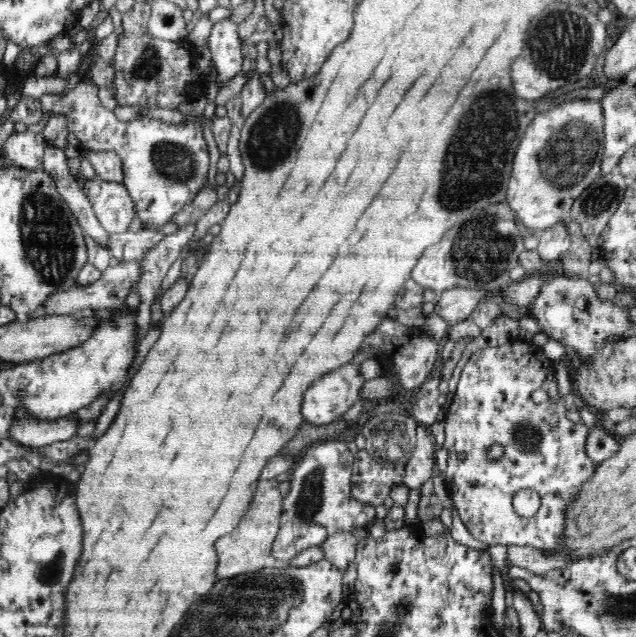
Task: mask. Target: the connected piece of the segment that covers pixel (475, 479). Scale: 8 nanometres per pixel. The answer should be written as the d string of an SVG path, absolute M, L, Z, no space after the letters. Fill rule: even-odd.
M521 339L508 342L501 346L479 349L471 354L471 357L463 367L457 384L457 389L452 397L452 402L443 414L443 428L441 431L445 434L444 447L447 448L449 455L445 471L445 489L451 496L452 501L454 501L458 515L467 527L469 533L471 533L476 540L486 543L487 546L491 544L499 545L499 543L501 543L501 545L506 546L519 545L533 547L540 550L551 550L556 548L564 538L562 533L564 530L564 511L566 505L578 496L581 486L593 475L597 466L586 454L586 443L587 437L589 437L589 428L581 423L575 424L571 422L567 416L565 416L565 412L568 410L568 407L566 406L565 396L561 397L559 396L559 392L557 392L558 384L557 378L555 378L556 366L554 362L554 360L549 359L545 353L543 353L542 347ZM539 389L543 389L543 391L545 391L548 395L547 401L543 403L536 403L531 398L533 391L539 391ZM493 444L503 446L503 457L501 457L501 459L497 459L497 461L489 461L486 458L486 451L488 450L488 447ZM461 452L465 453L464 459L461 459L458 456ZM519 489L533 489L533 491L537 491L537 493L541 496L539 511L537 511L533 517L521 517L515 513L515 510L511 505L511 501L513 501L513 497L515 497L515 493L517 493Z

